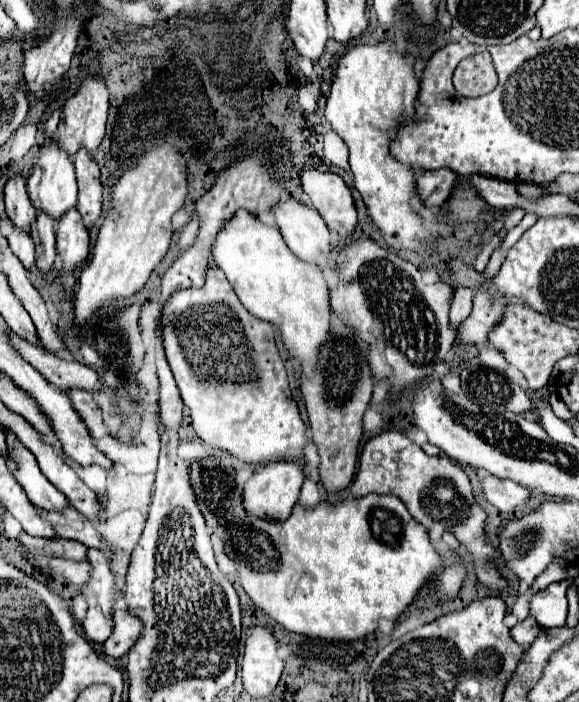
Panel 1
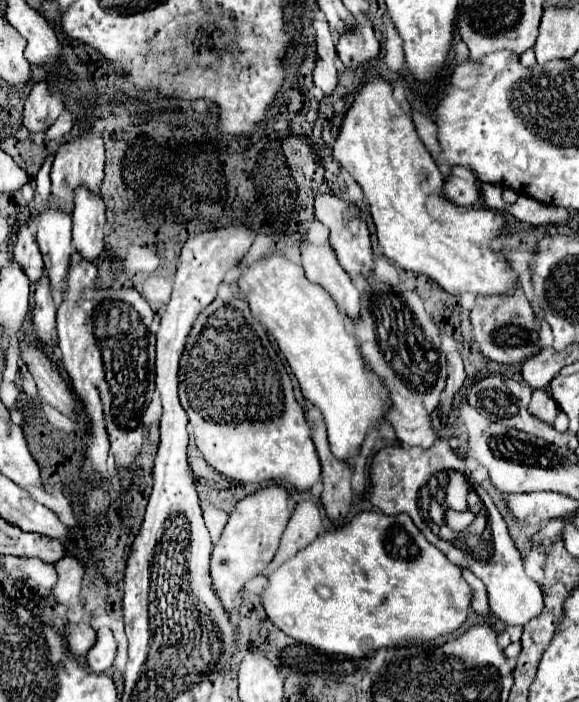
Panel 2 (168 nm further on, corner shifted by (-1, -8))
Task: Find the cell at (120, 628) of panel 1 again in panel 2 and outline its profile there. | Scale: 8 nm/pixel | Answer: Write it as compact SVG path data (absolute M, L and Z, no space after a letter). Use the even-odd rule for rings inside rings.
M107 626L99 628L95 646L87 652L89 668L93 672L107 672L113 666L115 654L117 654L117 642L113 638L113 632Z

